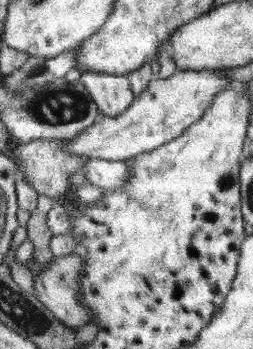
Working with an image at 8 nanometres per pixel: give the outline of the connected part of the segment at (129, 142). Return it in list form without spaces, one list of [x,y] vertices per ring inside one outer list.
[[[178,70],[167,79],[154,77],[148,83],[146,91],[142,91],[138,97],[134,98],[131,107],[126,112],[114,117],[101,115],[92,125],[82,129],[73,138],[63,139],[62,141],[65,141],[63,149],[72,156],[86,159],[94,157],[114,162],[126,162],[140,153],[150,153],[160,145],[182,136],[187,128],[202,119],[204,112],[211,107],[212,101],[221,92],[227,91],[231,83],[234,82],[228,80],[225,70]]]

